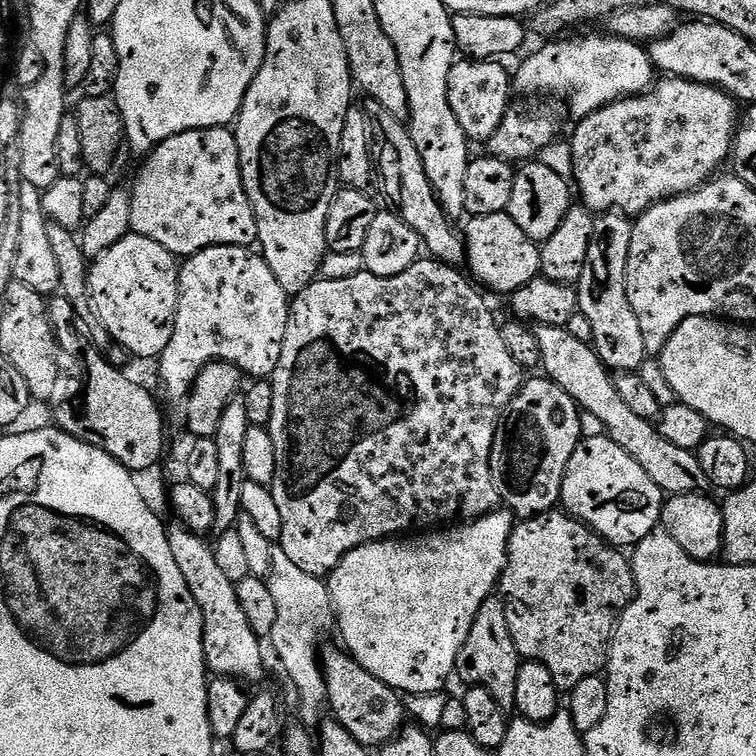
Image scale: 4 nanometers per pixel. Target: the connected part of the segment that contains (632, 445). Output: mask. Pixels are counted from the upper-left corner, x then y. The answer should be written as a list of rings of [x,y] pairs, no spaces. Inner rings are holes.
[[[539,325],[535,329],[538,338],[538,350],[540,351],[540,368],[543,375],[553,380],[583,411],[596,415],[602,422],[604,431],[646,474],[654,486],[658,486],[665,494],[677,496],[678,494],[690,494],[691,492],[704,492],[709,487],[706,474],[702,474],[702,466],[698,462],[695,452],[681,450],[666,442],[662,438],[659,427],[653,421],[646,418],[638,418],[626,402],[622,402],[622,394],[618,394],[613,373],[600,360],[599,354],[591,344],[578,342],[574,334],[570,334],[567,327]]]

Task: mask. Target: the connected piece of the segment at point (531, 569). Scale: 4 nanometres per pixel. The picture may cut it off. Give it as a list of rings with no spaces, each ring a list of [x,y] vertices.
[[[553,510],[521,519],[512,529],[498,595],[506,610],[510,638],[514,638],[520,657],[546,666],[554,677],[554,686],[568,694],[582,682],[582,678],[599,676],[607,669],[612,633],[636,595],[636,583],[631,559],[621,549],[603,540],[584,521],[563,510]]]

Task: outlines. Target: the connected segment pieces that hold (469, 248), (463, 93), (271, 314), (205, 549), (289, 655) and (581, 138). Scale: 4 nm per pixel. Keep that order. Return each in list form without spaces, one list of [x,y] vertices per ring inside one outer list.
[[[507,212],[473,216],[467,222],[468,229],[462,232],[466,268],[477,285],[485,289],[488,287],[492,292],[511,294],[526,286],[526,282],[540,276],[540,249],[537,241],[531,240]]]
[[[464,58],[457,61],[450,72],[447,97],[458,124],[473,143],[487,143],[509,110],[512,76],[501,64],[498,60]]]
[[[214,246],[187,257],[179,265],[179,270],[178,310],[174,318],[174,330],[166,350],[158,357],[160,384],[165,394],[172,400],[187,401],[197,374],[214,360],[230,362],[241,373],[248,375],[249,372],[252,378],[271,377],[278,366],[278,358],[282,358],[282,338],[286,338],[290,297],[286,290],[282,290],[282,286],[278,286],[278,278],[274,278],[263,255],[251,247]]]
[[[176,522],[168,528],[168,541],[170,550],[174,550],[174,562],[178,562],[178,570],[182,570],[182,578],[186,578],[186,586],[190,586],[190,594],[194,594],[194,602],[198,602],[198,610],[202,610],[204,623],[204,661],[208,663],[209,673],[218,676],[233,676],[241,682],[260,680],[264,676],[264,652],[260,649],[261,637],[250,630],[250,621],[242,606],[238,606],[238,594],[233,580],[222,574],[218,562],[214,562],[212,544],[203,535],[189,532],[183,524]]]
[[[279,546],[273,547],[272,565],[266,579],[278,613],[278,622],[274,622],[270,643],[289,682],[296,687],[296,696],[300,699],[300,716],[305,720],[301,721],[308,726],[319,725],[322,719],[320,711],[328,708],[326,682],[320,667],[320,639],[334,628],[330,590],[321,577],[306,574],[306,570],[294,566],[294,562],[290,562],[290,557]]]
[[[680,76],[660,79],[647,92],[626,96],[623,100],[602,106],[575,125],[576,129],[570,136],[573,150],[571,179],[579,199],[589,212],[623,212],[629,218],[641,216],[658,202],[672,196],[685,196],[707,184],[720,170],[716,168],[723,164],[725,167],[731,157],[732,142],[736,139],[738,127],[737,101],[714,84],[684,80]]]

